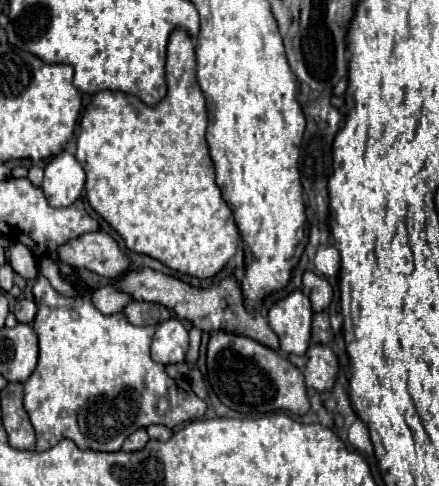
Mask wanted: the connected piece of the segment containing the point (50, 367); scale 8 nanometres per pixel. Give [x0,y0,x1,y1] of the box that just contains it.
[23,274,207,452]

